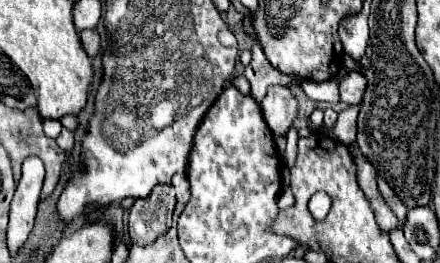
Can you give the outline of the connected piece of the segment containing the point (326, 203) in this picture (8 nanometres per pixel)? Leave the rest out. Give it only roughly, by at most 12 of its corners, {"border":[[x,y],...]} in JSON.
{"border":[[323,191],[311,197],[308,206],[314,218],[328,214],[331,198]]}

